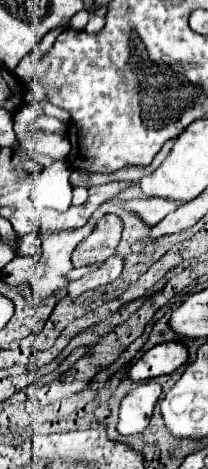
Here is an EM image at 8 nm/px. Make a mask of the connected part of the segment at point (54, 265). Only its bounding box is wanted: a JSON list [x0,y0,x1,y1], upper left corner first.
[32,217,96,297]

